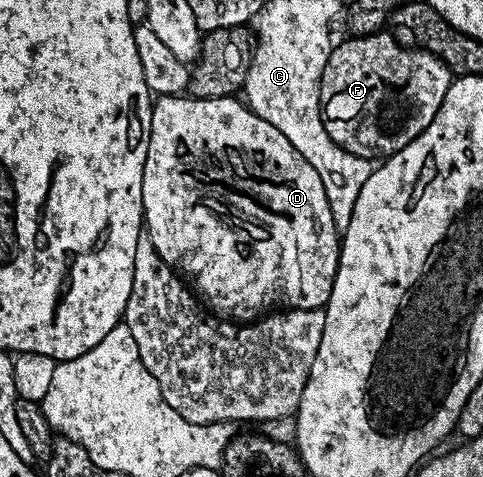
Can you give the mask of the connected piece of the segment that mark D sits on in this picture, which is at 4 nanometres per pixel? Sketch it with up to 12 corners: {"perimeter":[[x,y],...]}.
{"perimeter":[[161,96],[142,219],[225,321],[327,305],[318,170],[243,99]]}

